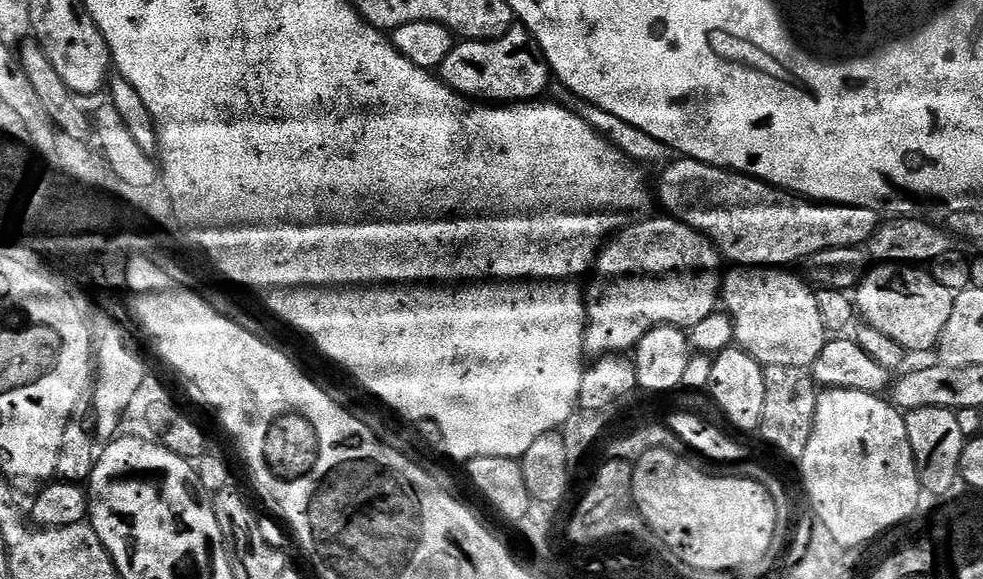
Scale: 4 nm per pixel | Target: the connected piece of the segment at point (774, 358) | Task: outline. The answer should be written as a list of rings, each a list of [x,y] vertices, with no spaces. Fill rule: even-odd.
[[[736,266],[731,270],[733,272],[729,276],[727,273],[722,280],[722,304],[732,318],[735,343],[765,366],[777,364],[803,368],[812,365],[814,358],[822,354],[822,346],[830,339],[822,310],[818,308],[816,292],[803,279],[800,281],[798,277],[791,276],[788,270],[777,270],[772,266]]]

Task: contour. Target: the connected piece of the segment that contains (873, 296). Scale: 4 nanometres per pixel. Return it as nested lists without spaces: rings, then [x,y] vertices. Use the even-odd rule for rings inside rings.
[[[880,264],[872,273],[865,275],[854,289],[854,308],[864,315],[863,323],[874,330],[882,330],[886,338],[892,338],[902,346],[905,352],[928,352],[940,343],[942,330],[946,330],[946,321],[950,319],[950,310],[954,310],[956,297],[942,282],[936,280],[931,271],[921,270],[916,266],[901,266],[899,264]]]

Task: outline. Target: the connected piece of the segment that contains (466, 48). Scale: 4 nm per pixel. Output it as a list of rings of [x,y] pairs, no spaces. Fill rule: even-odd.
[[[514,26],[497,40],[468,40],[457,43],[446,54],[446,62],[438,70],[439,79],[447,88],[473,102],[487,102],[492,106],[507,106],[532,102],[548,88],[550,69],[540,55],[531,32]]]

